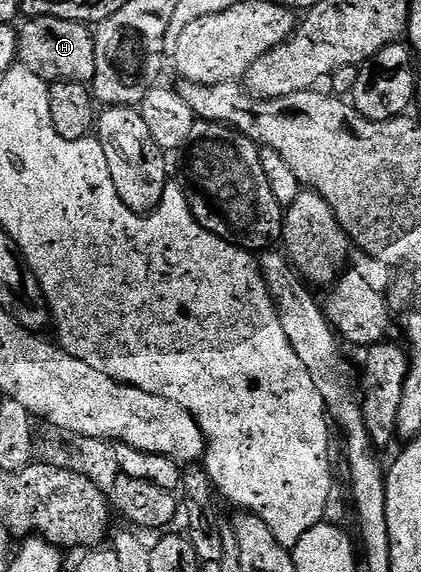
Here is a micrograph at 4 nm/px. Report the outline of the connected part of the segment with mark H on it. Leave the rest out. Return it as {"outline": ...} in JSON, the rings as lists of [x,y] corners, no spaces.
{"outline":[[[33,17],[19,27],[17,56],[20,66],[31,69],[40,79],[54,83],[92,84],[95,77],[94,32],[86,24],[59,17]]]}

